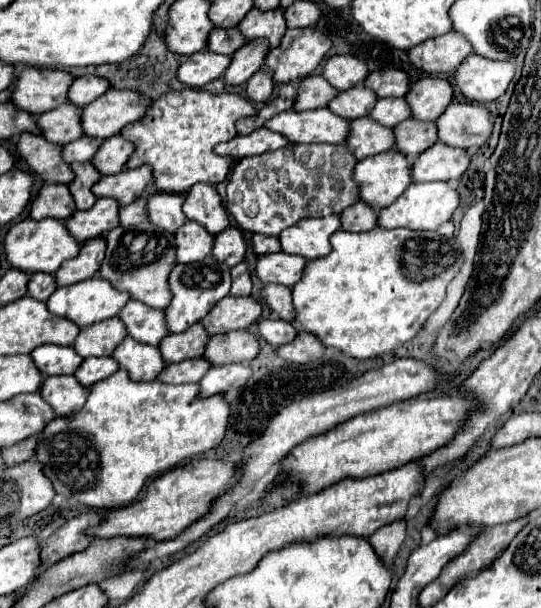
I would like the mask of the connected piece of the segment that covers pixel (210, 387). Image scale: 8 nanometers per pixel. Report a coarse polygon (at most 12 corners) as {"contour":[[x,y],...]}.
{"contour":[[247,364],[213,366],[199,382],[201,396],[223,394],[251,378]]}

